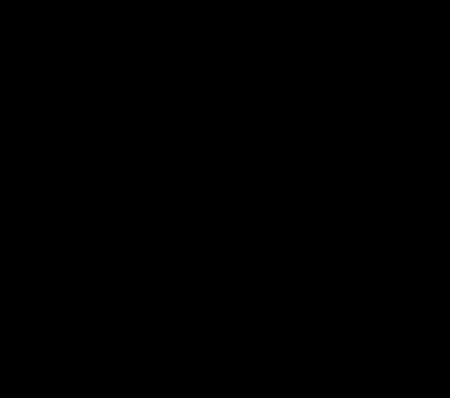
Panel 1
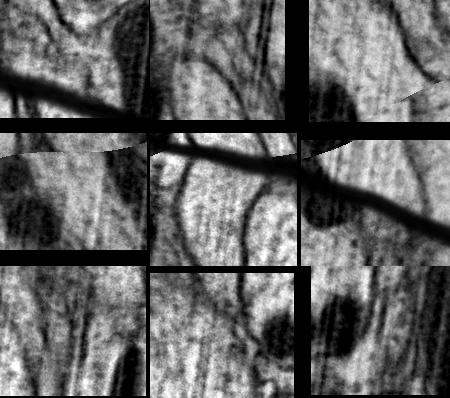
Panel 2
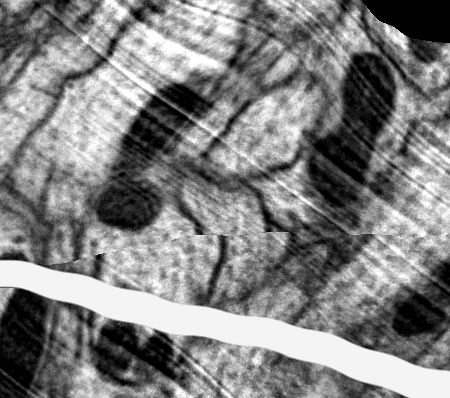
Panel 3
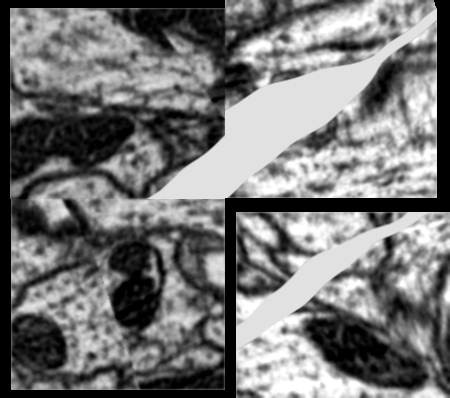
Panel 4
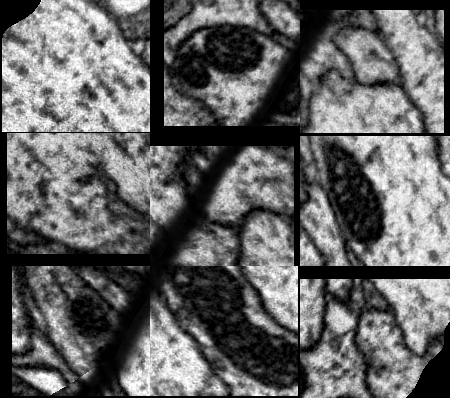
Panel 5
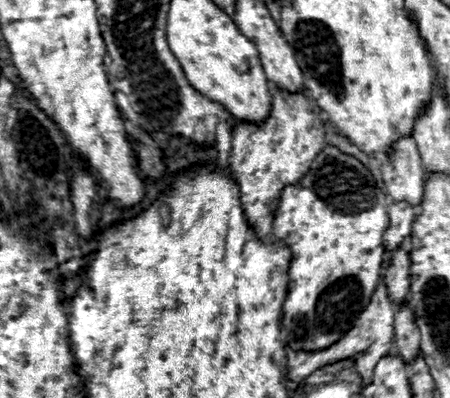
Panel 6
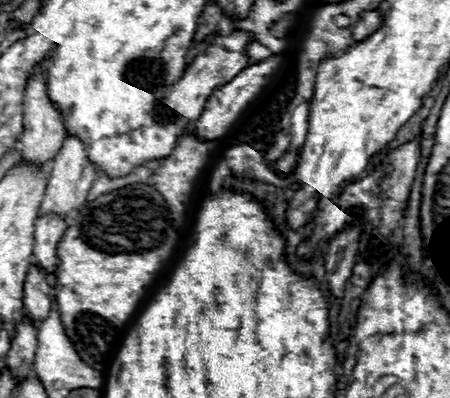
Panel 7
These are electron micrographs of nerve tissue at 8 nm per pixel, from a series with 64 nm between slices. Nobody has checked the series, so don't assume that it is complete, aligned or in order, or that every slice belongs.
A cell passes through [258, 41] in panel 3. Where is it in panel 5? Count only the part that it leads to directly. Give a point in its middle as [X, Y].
[375, 301]

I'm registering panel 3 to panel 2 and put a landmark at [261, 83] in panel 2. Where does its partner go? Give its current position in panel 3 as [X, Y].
[216, 99]

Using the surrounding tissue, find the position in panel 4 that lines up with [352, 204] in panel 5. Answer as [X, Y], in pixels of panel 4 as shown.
[339, 340]

